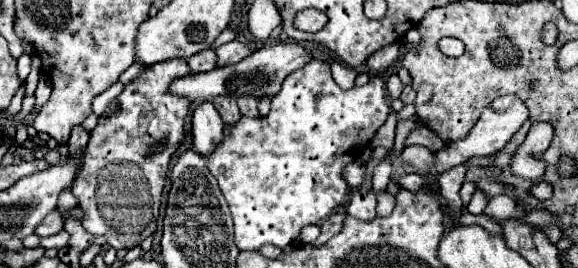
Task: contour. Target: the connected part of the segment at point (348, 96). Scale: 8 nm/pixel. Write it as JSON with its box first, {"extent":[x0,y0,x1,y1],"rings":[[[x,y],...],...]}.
{"extent":[208,59,390,251],"rings":[[[312,59],[306,67],[288,75],[282,91],[272,99],[272,109],[266,117],[242,117],[236,127],[226,127],[222,145],[208,157],[208,169],[216,177],[220,191],[230,205],[236,247],[242,251],[256,251],[258,247],[272,243],[284,249],[296,241],[302,227],[320,223],[342,205],[348,195],[348,183],[342,179],[342,169],[360,157],[388,113],[390,101],[382,77],[372,75],[364,87],[344,91],[334,83],[330,65]]]}

